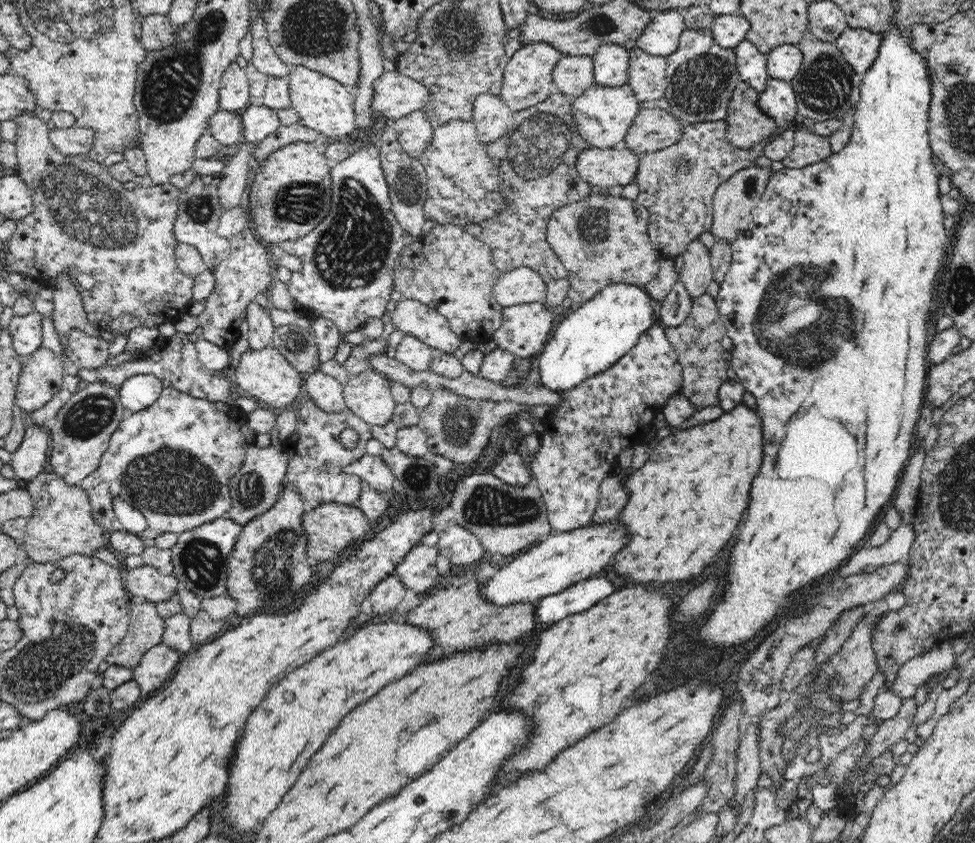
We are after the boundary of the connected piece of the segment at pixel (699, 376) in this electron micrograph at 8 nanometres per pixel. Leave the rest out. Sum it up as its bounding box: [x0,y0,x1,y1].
[664,294,731,412]

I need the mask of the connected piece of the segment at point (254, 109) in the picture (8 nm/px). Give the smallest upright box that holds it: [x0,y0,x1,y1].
[240,101,281,145]

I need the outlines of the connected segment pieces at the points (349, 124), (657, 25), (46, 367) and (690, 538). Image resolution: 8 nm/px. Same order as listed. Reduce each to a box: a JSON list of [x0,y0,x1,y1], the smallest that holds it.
[[288,65,357,140],[636,9,686,57],[15,347,63,412],[615,403,764,586]]

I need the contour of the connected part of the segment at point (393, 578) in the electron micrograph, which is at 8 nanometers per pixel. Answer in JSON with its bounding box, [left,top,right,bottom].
[368,573,406,614]

